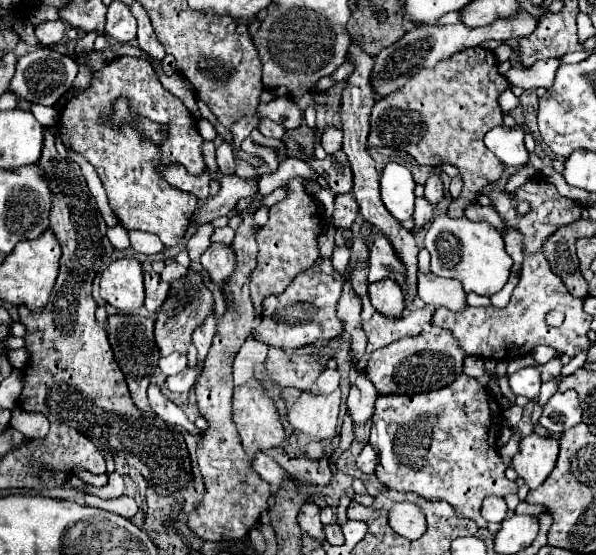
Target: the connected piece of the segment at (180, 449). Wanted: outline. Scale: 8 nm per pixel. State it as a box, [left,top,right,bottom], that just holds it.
[18,129,194,495]

